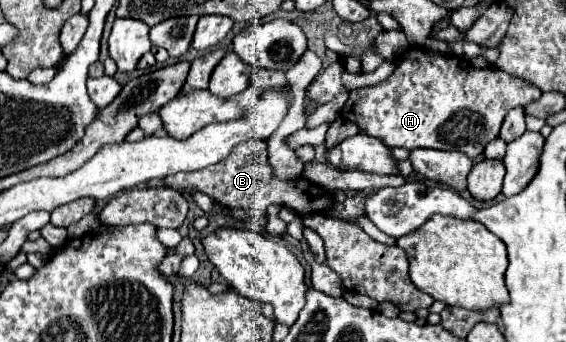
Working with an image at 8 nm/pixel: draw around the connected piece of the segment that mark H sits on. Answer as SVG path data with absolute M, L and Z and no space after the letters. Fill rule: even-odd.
M410 46L406 52L400 54L396 70L388 80L376 86L358 88L350 92L342 110L342 118L358 124L358 128L368 136L380 138L386 146L402 146L408 150L414 148L458 150L474 160L484 152L484 146L490 140L498 138L502 120L512 108L528 106L530 102L536 102L540 96L542 92L536 86L532 86L526 80L514 78L502 70L492 72L474 68L466 60L462 62L460 58L430 58L422 50L422 46Z

